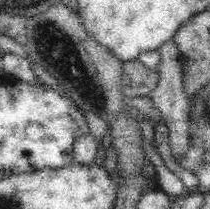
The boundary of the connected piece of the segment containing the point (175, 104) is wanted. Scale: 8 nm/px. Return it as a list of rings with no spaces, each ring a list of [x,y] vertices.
[[[168,39],[157,48],[161,55],[161,62],[158,65],[159,80],[155,83],[156,87],[151,91],[150,96],[153,99],[155,107],[161,115],[161,120],[165,123],[169,133],[169,144],[172,149],[174,159],[181,156],[181,153],[191,152],[191,139],[189,138],[187,128],[187,115],[189,110],[189,99],[186,95],[186,86],[184,86],[183,68],[179,59],[180,50],[175,43],[175,39]]]

